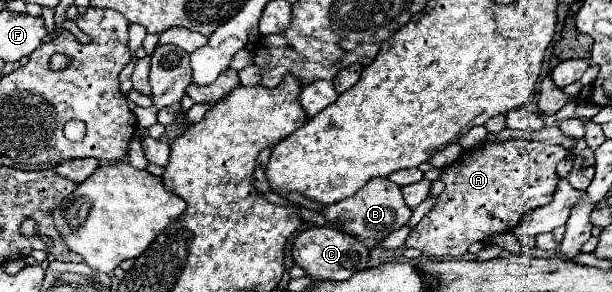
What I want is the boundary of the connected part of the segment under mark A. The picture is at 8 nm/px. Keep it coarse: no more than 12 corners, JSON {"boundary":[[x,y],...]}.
{"boundary":[[483,142],[405,244],[461,258],[551,202],[563,146]]}

